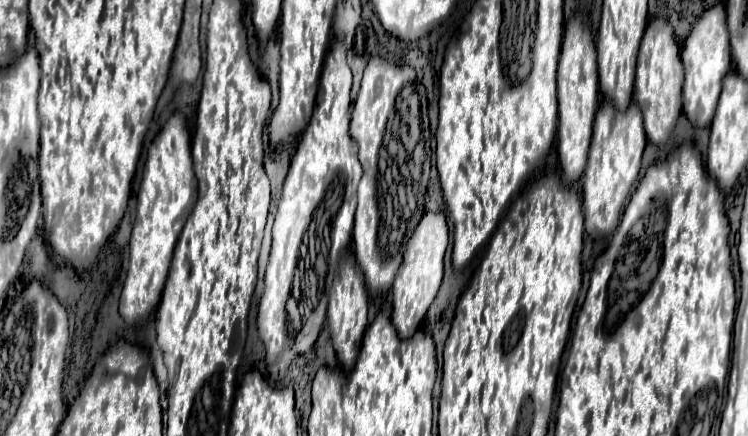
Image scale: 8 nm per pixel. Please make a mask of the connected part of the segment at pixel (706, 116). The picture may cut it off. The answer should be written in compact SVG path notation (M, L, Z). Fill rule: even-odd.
M723 3L709 7L695 23L689 37L683 43L681 61L685 67L685 83L683 83L683 113L687 119L697 125L705 127L713 119L713 111L717 107L717 99L721 93L721 79L731 69L731 49L729 49L729 35L727 35L727 13Z

